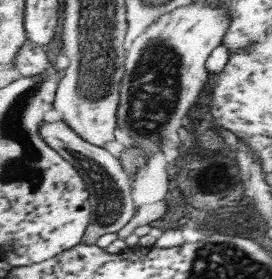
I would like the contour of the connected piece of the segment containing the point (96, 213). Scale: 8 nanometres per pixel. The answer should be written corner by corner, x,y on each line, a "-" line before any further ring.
62,121
44,122
37,129
42,141
53,149
64,161
67,161
82,178
89,195
90,219
78,244
92,245
100,235
114,233
126,225
134,211
131,189
126,174
122,171
119,160
102,147
96,147
80,139
68,125

